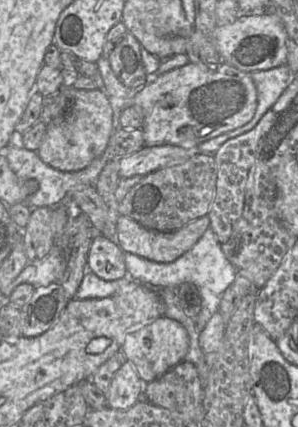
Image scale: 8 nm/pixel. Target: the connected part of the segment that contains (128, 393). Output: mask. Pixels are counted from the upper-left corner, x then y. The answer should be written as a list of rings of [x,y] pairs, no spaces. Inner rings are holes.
[[[126,361],[113,376],[105,394],[108,406],[111,409],[126,410],[143,399],[145,386],[133,365]]]

